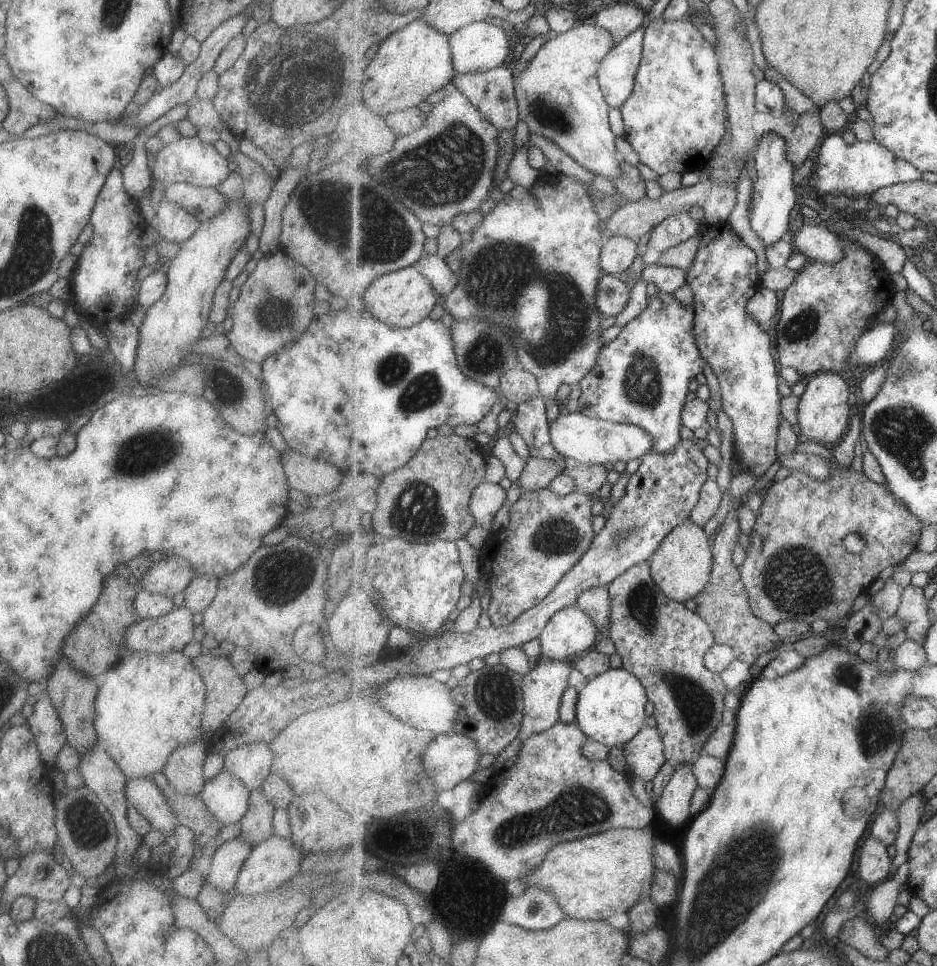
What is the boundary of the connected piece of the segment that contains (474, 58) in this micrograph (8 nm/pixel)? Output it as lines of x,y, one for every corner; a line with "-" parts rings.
477,21
450,35
457,73
483,73
501,67
509,58
509,36
495,24

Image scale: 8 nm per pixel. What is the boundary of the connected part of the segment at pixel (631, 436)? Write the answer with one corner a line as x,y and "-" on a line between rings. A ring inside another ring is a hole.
579,413
558,415
550,423
553,444
565,459
575,459
583,464
613,464
621,460
642,459
653,448
653,436
640,426
631,423
614,423

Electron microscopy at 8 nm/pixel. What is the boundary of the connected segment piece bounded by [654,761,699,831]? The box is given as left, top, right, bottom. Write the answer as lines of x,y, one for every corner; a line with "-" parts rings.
695,761
677,764
677,772
673,774
661,798
654,804
657,816
671,826
671,831
679,826
683,828
683,822
688,824
692,819
690,811
692,798
699,787
693,766

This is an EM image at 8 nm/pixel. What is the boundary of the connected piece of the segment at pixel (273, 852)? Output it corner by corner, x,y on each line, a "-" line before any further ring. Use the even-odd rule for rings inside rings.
271,836
261,840
261,842
251,848
249,856
240,866
234,884
235,891
239,895
251,896
276,888
280,884
289,883
299,871
299,862
303,856
304,853
300,852
290,842
290,839

